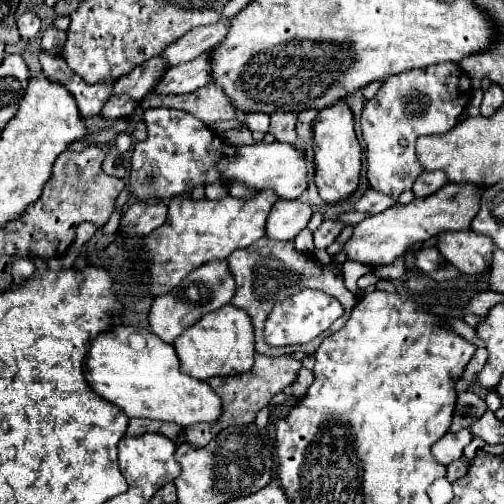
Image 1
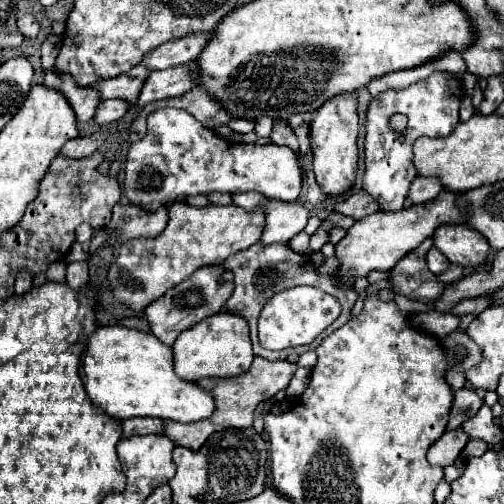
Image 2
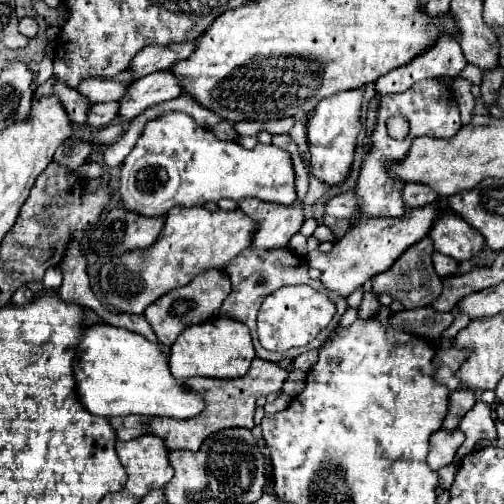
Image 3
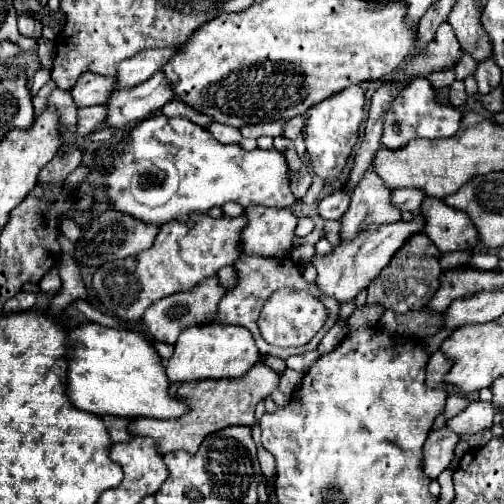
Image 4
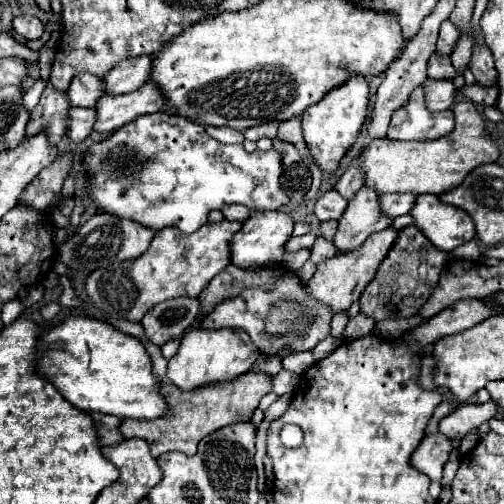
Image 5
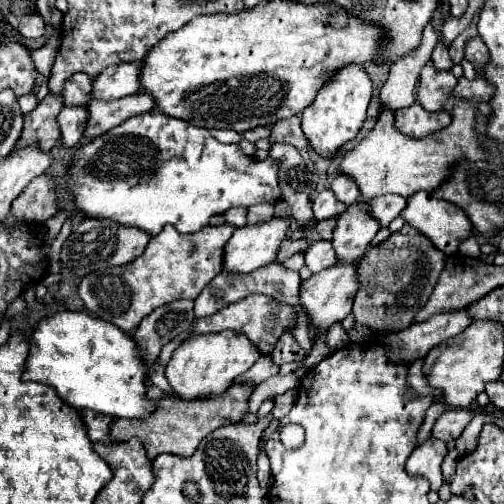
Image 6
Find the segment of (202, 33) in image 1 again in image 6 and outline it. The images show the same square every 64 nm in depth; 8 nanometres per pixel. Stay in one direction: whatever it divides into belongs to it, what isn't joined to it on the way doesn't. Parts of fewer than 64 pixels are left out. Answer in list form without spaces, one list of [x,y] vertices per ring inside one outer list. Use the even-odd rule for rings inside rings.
[[[118,64],[112,68],[106,68],[104,72],[100,72],[100,76],[96,76],[92,80],[92,90],[90,90],[90,98],[92,100],[118,100],[130,94],[136,94],[140,90],[140,64]]]

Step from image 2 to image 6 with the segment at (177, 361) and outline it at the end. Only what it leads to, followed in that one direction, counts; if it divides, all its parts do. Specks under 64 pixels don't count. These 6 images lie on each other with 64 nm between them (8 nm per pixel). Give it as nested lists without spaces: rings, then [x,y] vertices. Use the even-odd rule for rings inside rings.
[[[218,332],[218,334],[204,334],[188,340],[186,344],[178,346],[166,364],[166,380],[170,382],[176,396],[182,400],[196,400],[196,398],[210,398],[230,388],[234,378],[242,376],[252,364],[260,358],[260,350],[244,336],[236,332]]]

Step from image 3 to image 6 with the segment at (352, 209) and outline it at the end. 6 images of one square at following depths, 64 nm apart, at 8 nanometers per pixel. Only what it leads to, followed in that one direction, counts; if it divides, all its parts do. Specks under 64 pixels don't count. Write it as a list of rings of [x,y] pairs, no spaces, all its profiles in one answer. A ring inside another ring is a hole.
[[[324,190],[316,196],[316,200],[312,202],[312,208],[314,208],[314,216],[316,220],[326,220],[326,218],[336,218],[340,216],[346,206],[342,202],[336,202],[336,196],[332,190]]]

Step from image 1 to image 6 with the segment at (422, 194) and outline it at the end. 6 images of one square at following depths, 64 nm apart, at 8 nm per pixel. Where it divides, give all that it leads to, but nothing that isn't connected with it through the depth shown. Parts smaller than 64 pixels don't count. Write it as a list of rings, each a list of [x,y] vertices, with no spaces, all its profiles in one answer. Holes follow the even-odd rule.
[[[388,194],[366,202],[366,210],[380,222],[380,226],[388,226],[394,218],[398,218],[400,208],[404,208],[404,196]]]

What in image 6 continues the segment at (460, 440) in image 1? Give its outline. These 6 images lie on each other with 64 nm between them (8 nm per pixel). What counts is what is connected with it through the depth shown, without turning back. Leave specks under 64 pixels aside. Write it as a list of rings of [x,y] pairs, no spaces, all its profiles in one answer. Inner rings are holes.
[[[426,440],[422,446],[418,446],[408,462],[406,462],[406,472],[410,476],[422,476],[430,482],[432,490],[440,490],[442,486],[442,472],[440,472],[440,464],[446,456],[446,444],[440,440]]]

